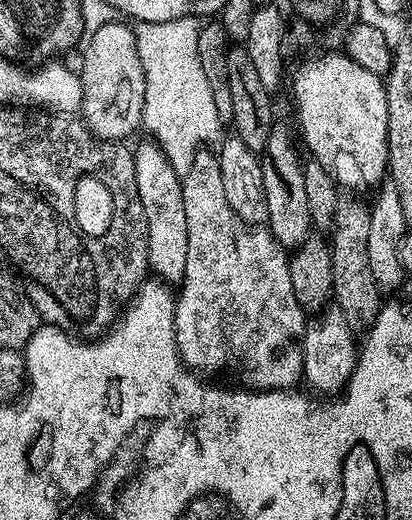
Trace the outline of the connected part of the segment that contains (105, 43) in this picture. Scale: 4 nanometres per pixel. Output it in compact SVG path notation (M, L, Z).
M114 21L103 25L91 32L83 43L85 52L79 66L80 114L85 126L99 139L128 140L128 135L142 126L145 117L145 74L139 61L137 33L125 23Z

